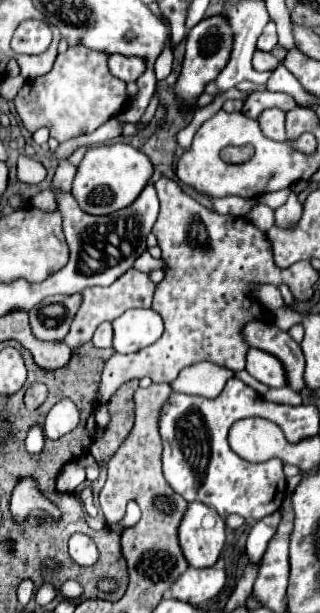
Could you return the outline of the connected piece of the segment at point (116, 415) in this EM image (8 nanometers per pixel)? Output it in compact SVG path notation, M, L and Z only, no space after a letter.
M132 379L130 383L124 383L116 391L116 395L108 403L112 421L110 421L108 429L104 431L102 439L90 447L92 457L100 465L100 477L106 477L106 465L108 465L110 457L118 451L118 447L130 435L128 431L134 425L134 391L138 389L138 383L140 383L138 379Z

